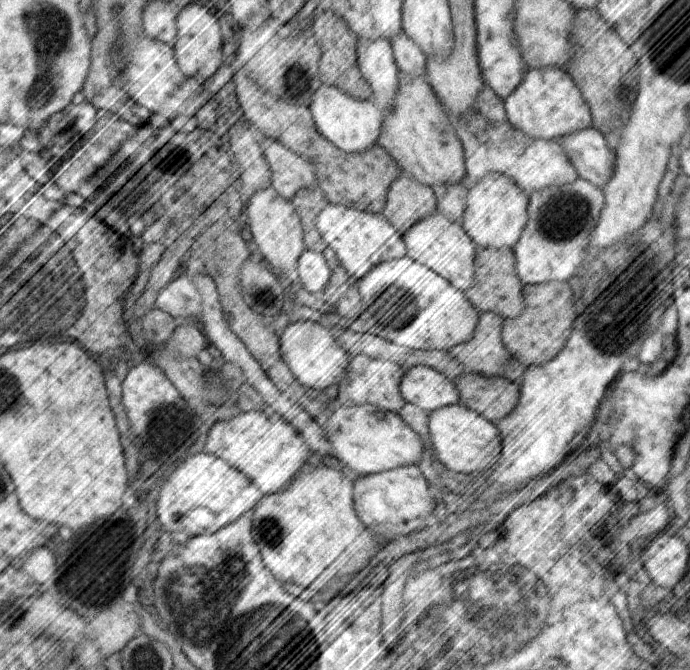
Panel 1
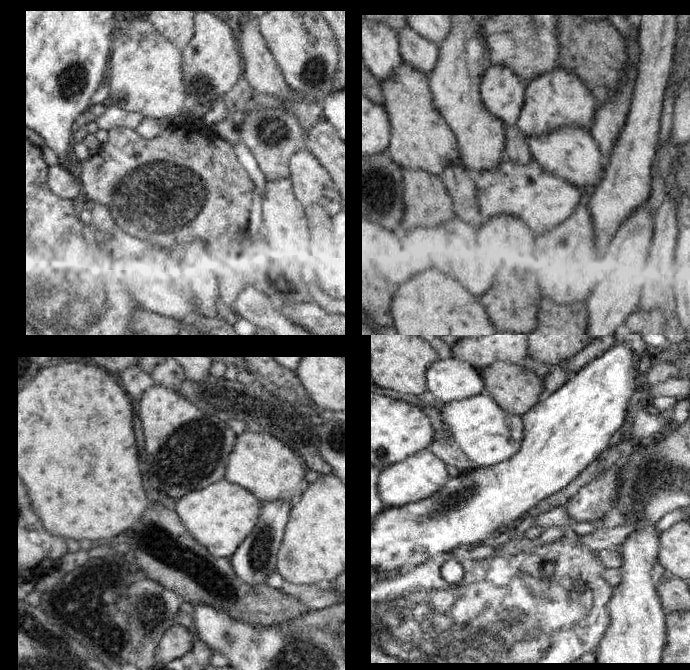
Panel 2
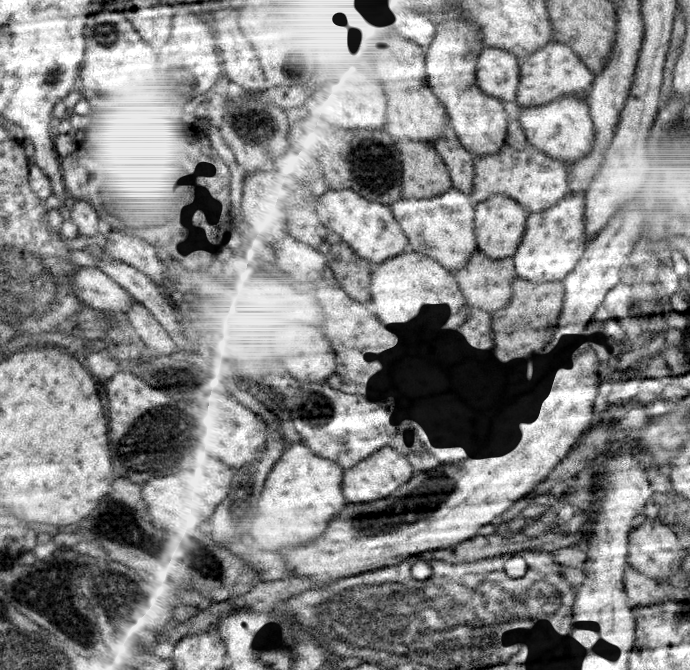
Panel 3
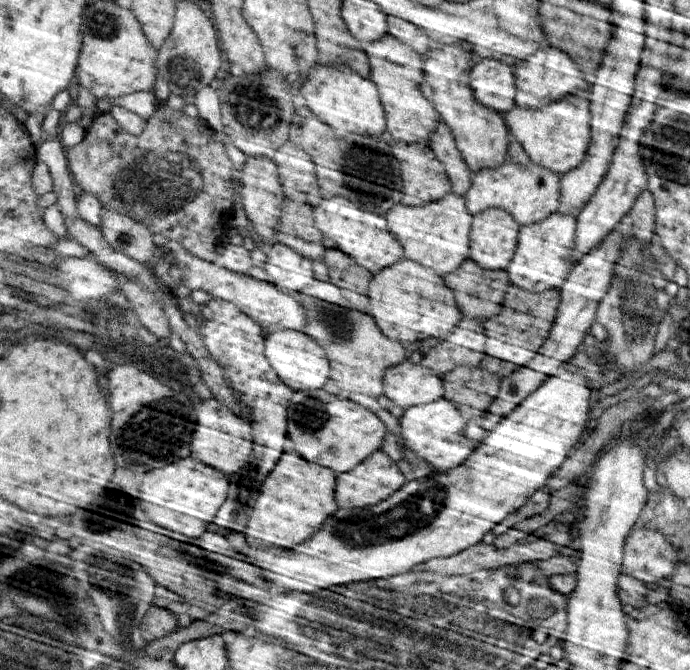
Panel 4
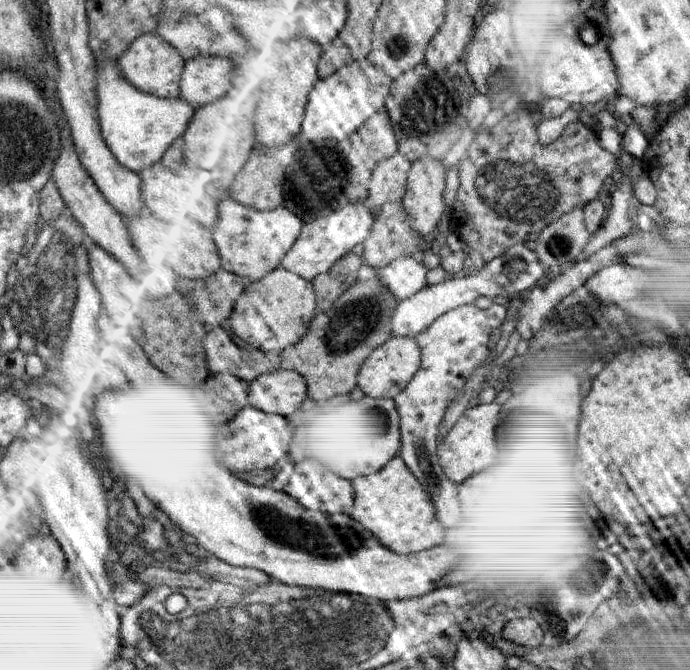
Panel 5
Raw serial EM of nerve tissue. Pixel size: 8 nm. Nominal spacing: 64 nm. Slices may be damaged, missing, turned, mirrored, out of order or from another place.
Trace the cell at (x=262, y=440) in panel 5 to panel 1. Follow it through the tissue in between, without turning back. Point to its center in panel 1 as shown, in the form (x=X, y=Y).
(x=467, y=443)

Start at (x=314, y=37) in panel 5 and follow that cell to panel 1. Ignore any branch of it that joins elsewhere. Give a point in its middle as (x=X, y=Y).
(x=353, y=126)

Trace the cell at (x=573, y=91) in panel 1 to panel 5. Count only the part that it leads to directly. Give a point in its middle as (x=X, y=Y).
(x=150, y=65)

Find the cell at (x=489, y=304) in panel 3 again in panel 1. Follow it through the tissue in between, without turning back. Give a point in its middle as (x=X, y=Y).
(x=496, y=289)

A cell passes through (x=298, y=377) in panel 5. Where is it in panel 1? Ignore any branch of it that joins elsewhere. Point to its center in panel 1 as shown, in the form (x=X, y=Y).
(x=422, y=386)

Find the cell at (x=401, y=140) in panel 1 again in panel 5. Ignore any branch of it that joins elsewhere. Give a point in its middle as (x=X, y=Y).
(x=286, y=76)

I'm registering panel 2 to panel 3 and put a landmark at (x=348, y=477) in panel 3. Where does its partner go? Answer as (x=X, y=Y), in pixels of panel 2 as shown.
(x=379, y=478)

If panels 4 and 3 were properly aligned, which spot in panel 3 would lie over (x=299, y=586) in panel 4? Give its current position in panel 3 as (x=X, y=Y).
(x=302, y=578)

